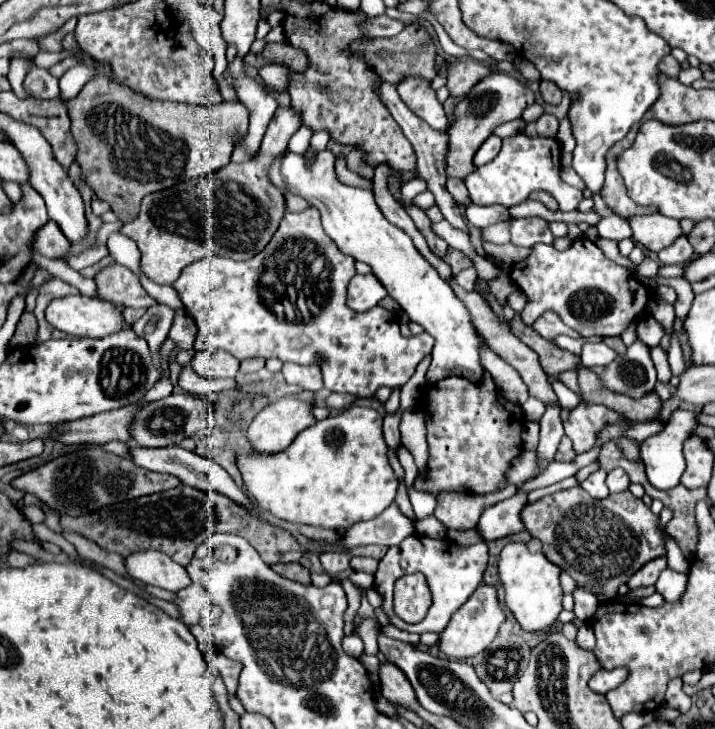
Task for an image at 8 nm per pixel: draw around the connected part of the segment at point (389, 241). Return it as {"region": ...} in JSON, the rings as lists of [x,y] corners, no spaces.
{"region":[[[322,151],[316,157],[312,169],[306,169],[304,155],[296,153],[284,153],[278,161],[282,163],[280,167],[276,163],[270,169],[270,179],[280,189],[290,189],[292,193],[304,197],[310,205],[318,207],[324,231],[340,247],[340,251],[356,257],[356,261],[368,263],[378,281],[386,287],[388,295],[396,299],[398,305],[408,313],[410,321],[422,325],[424,331],[436,339],[426,379],[432,383],[448,375],[460,375],[472,381],[480,381],[484,371],[478,357],[480,341],[464,303],[454,295],[450,285],[442,281],[436,269],[420,255],[412,239],[382,215],[372,191],[340,183],[334,173],[336,157],[330,151]]]}

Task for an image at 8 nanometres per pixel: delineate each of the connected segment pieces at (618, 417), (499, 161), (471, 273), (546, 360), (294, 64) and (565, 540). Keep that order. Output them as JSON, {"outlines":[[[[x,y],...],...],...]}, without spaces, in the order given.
{"outlines":[[[[582,401],[578,407],[570,411],[570,417],[564,421],[564,429],[574,443],[576,455],[580,455],[594,449],[594,445],[600,441],[600,433],[604,431],[604,427],[614,423],[628,425],[630,419],[606,405]]],[[[524,133],[504,139],[502,151],[494,161],[488,163],[488,171],[474,171],[470,177],[466,177],[464,183],[470,191],[472,203],[476,205],[500,203],[504,207],[512,207],[526,201],[532,191],[548,191],[558,201],[562,211],[574,211],[578,203],[584,199],[582,191],[566,185],[560,179],[558,141],[544,137],[528,137]]],[[[474,267],[464,269],[464,271],[462,271],[462,273],[458,273],[454,279],[456,279],[456,283],[458,283],[460,287],[464,287],[464,289],[472,291],[472,287],[474,287],[474,283],[476,283],[476,269],[474,269]]],[[[519,313],[510,320],[510,326],[514,335],[520,337],[520,341],[524,341],[528,347],[532,347],[538,353],[540,363],[548,375],[558,375],[568,369],[580,367],[580,355],[562,351],[562,349],[554,347],[552,341],[544,341],[533,327],[523,323]]],[[[288,41],[268,43],[264,47],[264,51],[260,53],[260,57],[264,61],[280,61],[280,63],[292,67],[294,71],[308,69],[308,57],[306,57],[306,53],[302,49],[296,49],[296,47],[288,45]]],[[[572,487],[526,505],[522,521],[526,531],[542,541],[546,559],[566,571],[580,589],[596,597],[616,599],[620,585],[644,563],[666,553],[662,535],[656,529],[658,517],[630,491],[610,493],[606,499],[596,501],[582,487]]]]}

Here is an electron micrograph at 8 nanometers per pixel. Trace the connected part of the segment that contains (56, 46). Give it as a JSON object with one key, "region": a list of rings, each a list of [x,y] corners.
{"region":[[[72,17],[60,31],[50,33],[50,35],[46,35],[44,39],[38,39],[40,49],[46,51],[46,53],[60,53],[60,51],[62,51],[62,39],[64,39],[64,37],[70,33],[70,29],[74,29],[74,27],[76,27],[76,19]]]}

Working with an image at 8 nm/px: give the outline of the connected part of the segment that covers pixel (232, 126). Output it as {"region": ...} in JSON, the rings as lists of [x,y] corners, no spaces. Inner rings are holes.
{"region":[[[104,67],[94,79],[90,79],[86,85],[84,85],[84,111],[68,111],[68,117],[72,121],[70,125],[70,133],[76,141],[76,163],[80,165],[80,171],[82,171],[82,181],[90,185],[90,189],[96,193],[98,199],[104,199],[110,203],[112,211],[120,215],[120,219],[124,223],[132,221],[136,215],[138,215],[138,209],[140,209],[140,201],[148,195],[148,193],[156,193],[160,189],[168,189],[168,187],[174,187],[176,183],[182,183],[182,181],[188,181],[188,179],[194,179],[194,177],[204,177],[208,173],[214,173],[216,169],[222,169],[224,165],[230,163],[232,159],[232,151],[234,151],[234,137],[240,135],[244,137],[248,133],[248,111],[246,107],[240,103],[240,101],[234,101],[234,103],[228,103],[228,101],[222,101],[220,105],[216,107],[196,107],[196,105],[182,105],[182,103],[170,103],[170,101],[150,101],[134,91],[130,91],[128,87],[122,87],[122,85],[116,85],[112,81],[108,81],[108,73],[110,73],[110,67]]]}

